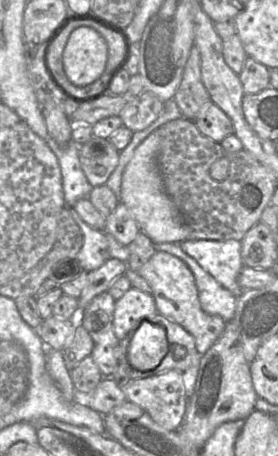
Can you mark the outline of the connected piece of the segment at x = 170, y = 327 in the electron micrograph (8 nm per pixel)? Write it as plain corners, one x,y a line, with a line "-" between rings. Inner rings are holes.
160,313
148,316
145,320
165,329
168,340
168,353
161,364
154,370
141,372
129,366
128,347
135,330
143,321
140,319
139,324
124,339
119,341
118,348
119,368
124,368
132,380
159,375
170,370
178,370
183,373
192,365
192,362
201,360
202,355
196,349
194,337
182,326

